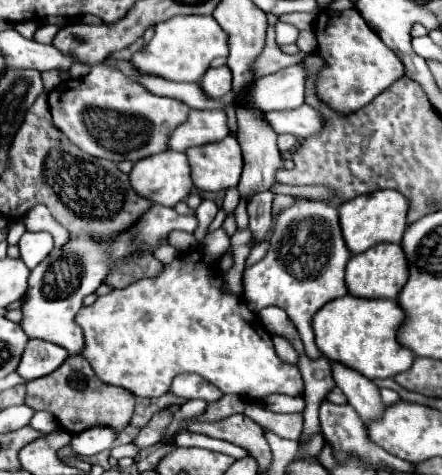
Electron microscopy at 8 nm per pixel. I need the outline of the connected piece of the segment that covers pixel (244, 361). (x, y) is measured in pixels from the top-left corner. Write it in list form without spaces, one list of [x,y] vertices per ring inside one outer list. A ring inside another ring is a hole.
[[[199,249],[181,253],[173,263],[165,265],[159,277],[139,279],[125,289],[115,289],[89,307],[81,307],[75,323],[83,329],[85,345],[81,357],[89,361],[95,375],[111,385],[125,387],[137,397],[161,397],[167,393],[171,379],[179,373],[197,373],[223,393],[235,393],[243,399],[261,399],[269,393],[285,393],[301,397],[303,379],[297,367],[283,363],[273,349],[269,331],[259,323],[257,315],[247,309],[241,295],[225,291],[225,279],[219,273],[221,255],[205,255]]]

